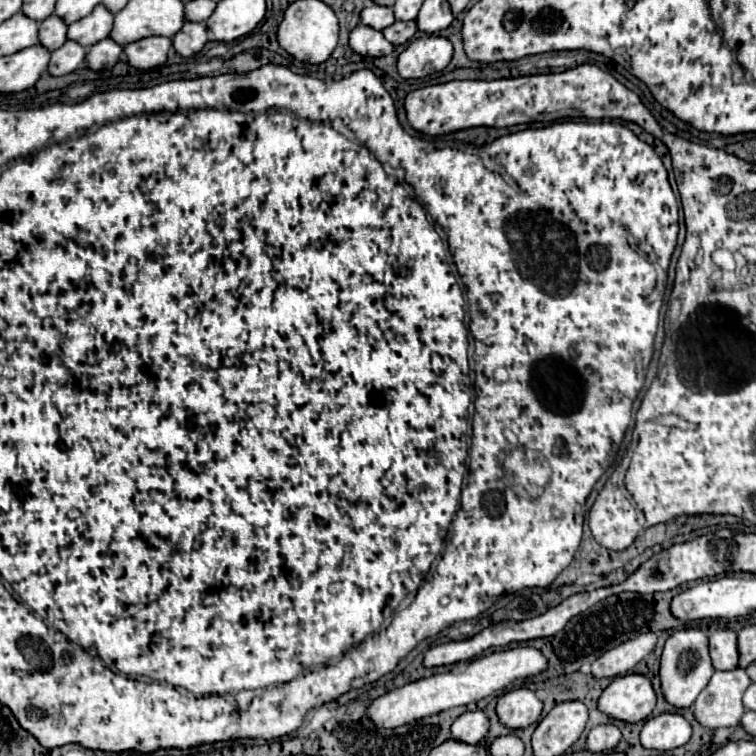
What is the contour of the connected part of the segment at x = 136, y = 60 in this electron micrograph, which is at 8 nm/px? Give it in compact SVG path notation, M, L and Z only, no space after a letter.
M149 37L149 39L139 39L137 43L125 45L123 53L131 67L153 69L153 67L159 67L165 63L169 49L171 49L171 39Z

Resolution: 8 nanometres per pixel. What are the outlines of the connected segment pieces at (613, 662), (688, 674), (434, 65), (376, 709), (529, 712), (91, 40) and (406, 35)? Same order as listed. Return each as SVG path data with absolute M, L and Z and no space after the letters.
M643 633L631 641L625 641L621 645L617 645L615 649L607 651L605 655L601 655L593 665L591 665L591 673L593 677L619 677L619 675L627 675L629 671L633 671L633 667L653 651L657 643L657 635L655 633Z
M681 629L675 631L667 643L665 651L661 655L661 669L659 669L659 679L661 679L661 691L663 697L669 705L677 709L691 707L697 699L697 695L705 689L713 675L713 665L709 657L709 647L707 647L707 635L697 629Z
M439 35L419 37L409 43L409 47L399 55L399 75L405 79L419 79L441 71L449 65L453 57L453 45L449 39Z
M513 647L513 649L495 651L491 655L485 655L481 659L471 661L467 665L467 669L461 673L453 673L453 671L437 673L437 675L431 675L427 679L407 683L401 689L393 689L393 691L385 693L383 697L377 697L367 707L367 715L369 715L369 719L373 719L373 723L377 723L377 727L389 727L389 729L401 727L405 723L441 713L441 711L451 709L451 707L481 701L481 699L493 695L495 691L503 689L505 685L513 683L515 679L527 679L527 677L539 675L541 671L545 671L547 665L549 665L549 661L535 647Z
M515 689L499 697L497 701L497 717L509 729L523 729L531 723L539 721L543 703L531 689Z
M97 5L87 17L69 25L67 39L73 39L81 43L85 49L89 49L97 41L109 37L111 27L113 27L113 13L109 13L103 5Z
M395 21L387 29L383 29L383 35L393 45L405 45L413 35L417 33L415 21Z

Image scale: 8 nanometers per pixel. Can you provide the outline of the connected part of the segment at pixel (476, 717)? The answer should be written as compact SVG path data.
M469 711L455 719L451 727L451 739L457 739L461 743L477 745L489 731L489 721L483 711Z

